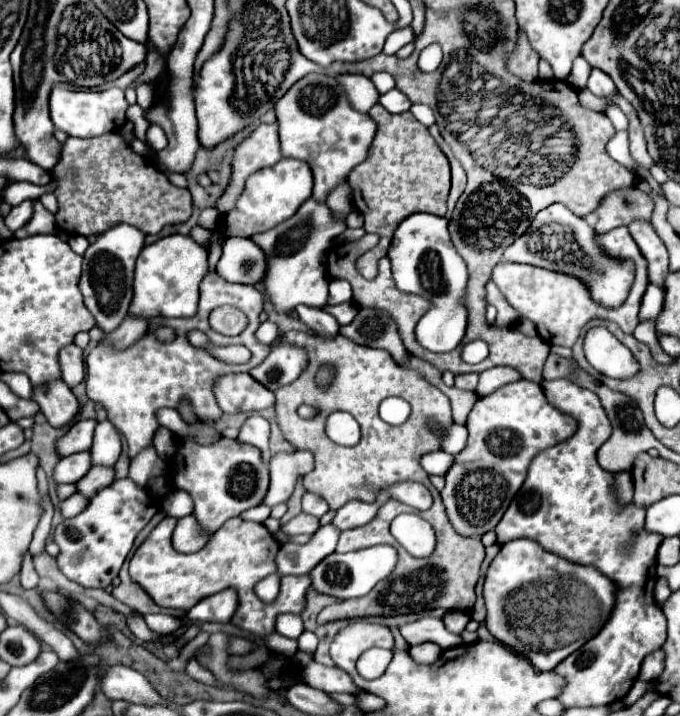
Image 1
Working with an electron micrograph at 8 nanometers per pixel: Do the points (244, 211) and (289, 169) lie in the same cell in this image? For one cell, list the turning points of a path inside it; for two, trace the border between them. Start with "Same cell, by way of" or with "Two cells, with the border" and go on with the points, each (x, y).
Same cell, by way of (267, 207), (282, 190)

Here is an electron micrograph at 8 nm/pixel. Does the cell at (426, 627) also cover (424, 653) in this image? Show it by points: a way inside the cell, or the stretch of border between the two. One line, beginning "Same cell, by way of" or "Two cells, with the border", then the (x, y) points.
Two cells, with the border (410, 647), (418, 646), (419, 644), (424, 644), (425, 642), (434, 642), (436, 645), (439, 645), (442, 648), (442, 650)

